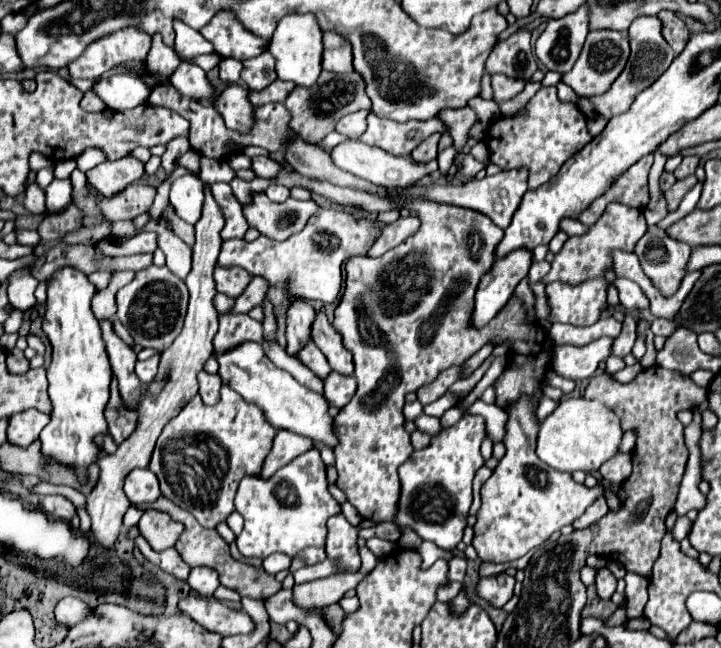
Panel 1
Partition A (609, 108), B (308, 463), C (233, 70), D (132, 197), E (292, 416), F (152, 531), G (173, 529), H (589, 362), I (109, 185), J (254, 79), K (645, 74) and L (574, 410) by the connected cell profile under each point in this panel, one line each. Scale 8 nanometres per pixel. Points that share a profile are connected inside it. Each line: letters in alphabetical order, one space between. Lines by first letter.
A K
B
C
D
E
F G
H
I
J
L

